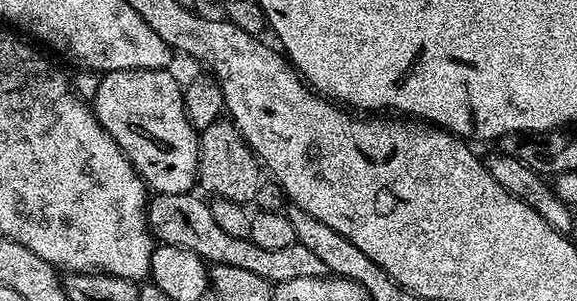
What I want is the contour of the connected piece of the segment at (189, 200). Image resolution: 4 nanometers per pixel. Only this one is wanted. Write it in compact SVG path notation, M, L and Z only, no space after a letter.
M195 193L155 195L147 204L147 228L160 244L189 249L211 265L246 269L249 273L257 273L257 277L265 277L265 281L273 285L294 281L297 277L321 277L325 274L321 260L310 249L305 249L305 245L296 242L285 245L285 249L261 249L261 245L251 238L242 239L225 233L225 229L213 221L210 202L203 199L198 199Z

